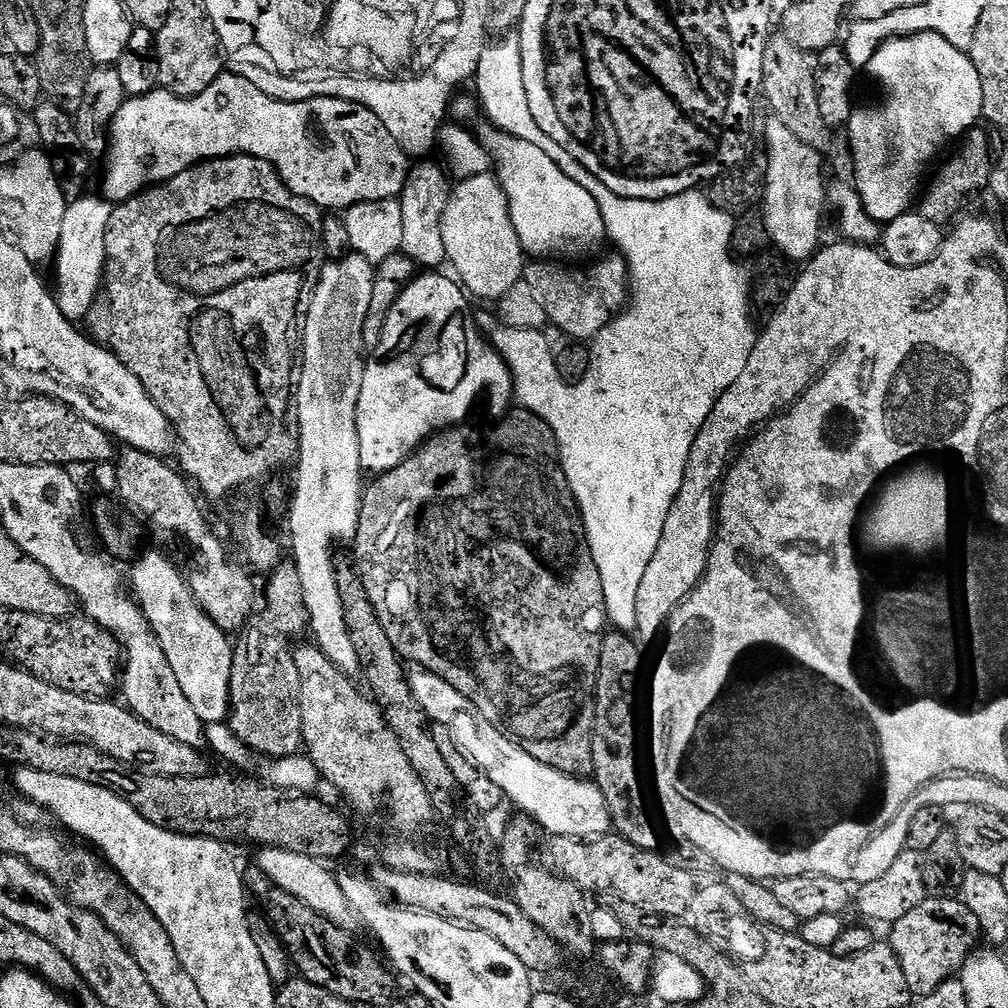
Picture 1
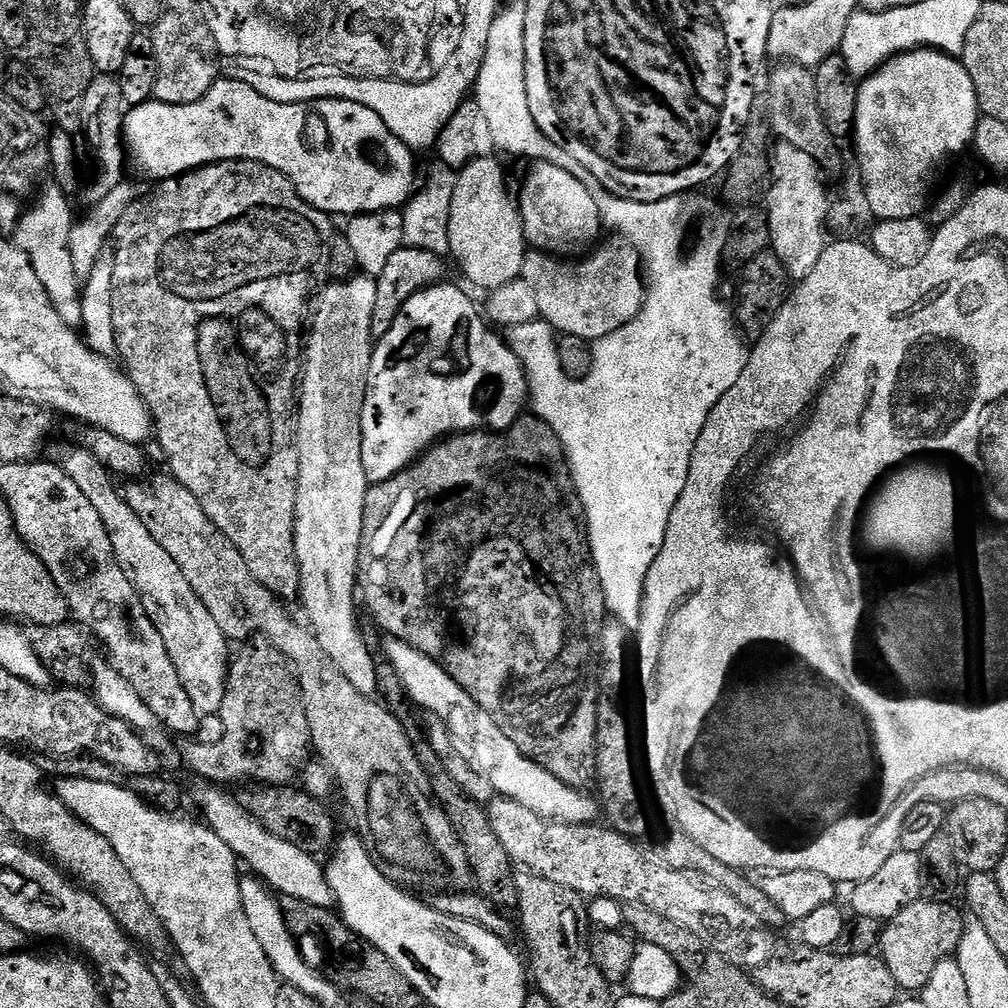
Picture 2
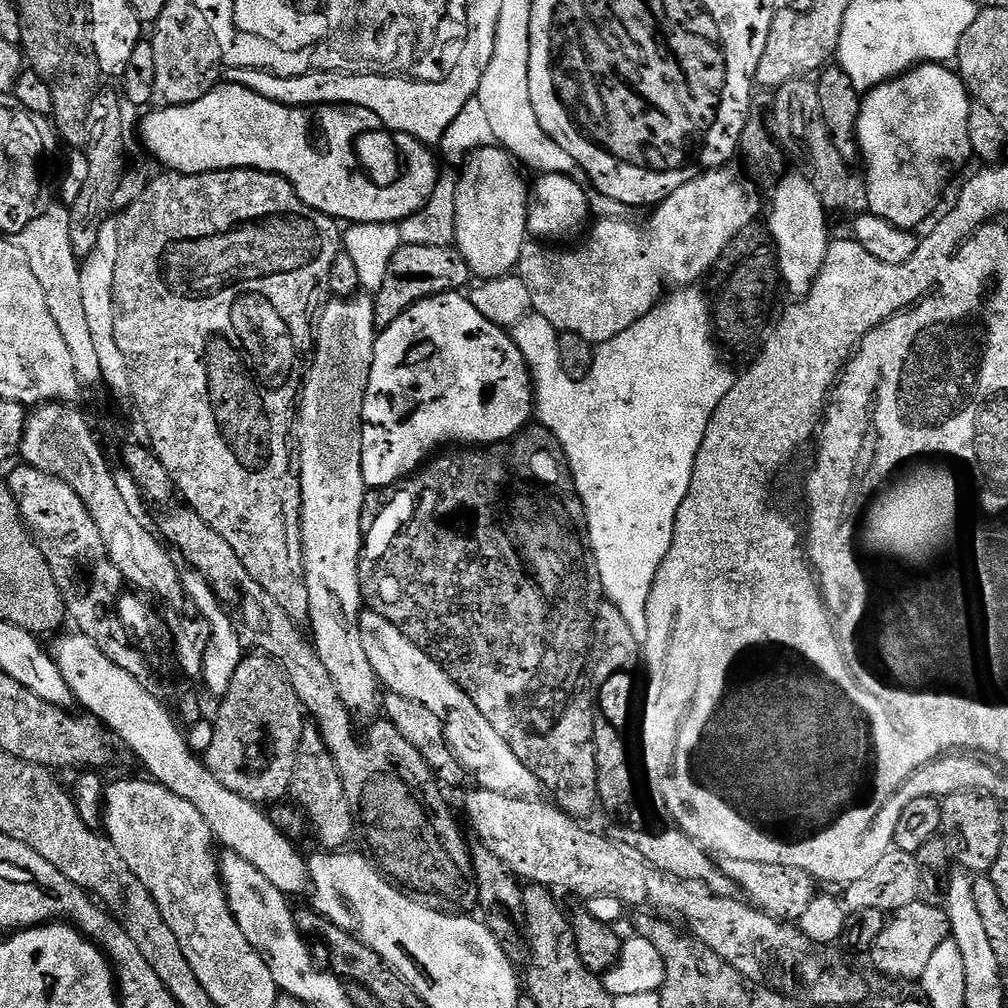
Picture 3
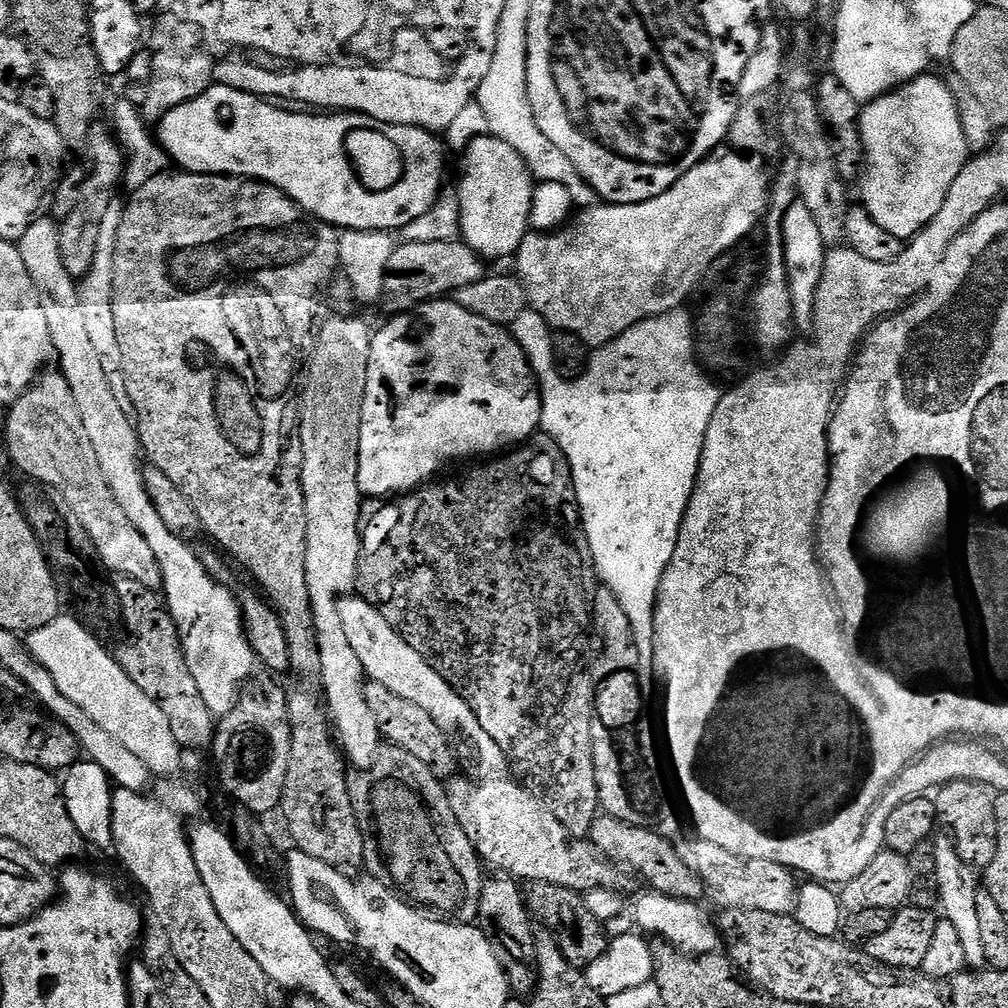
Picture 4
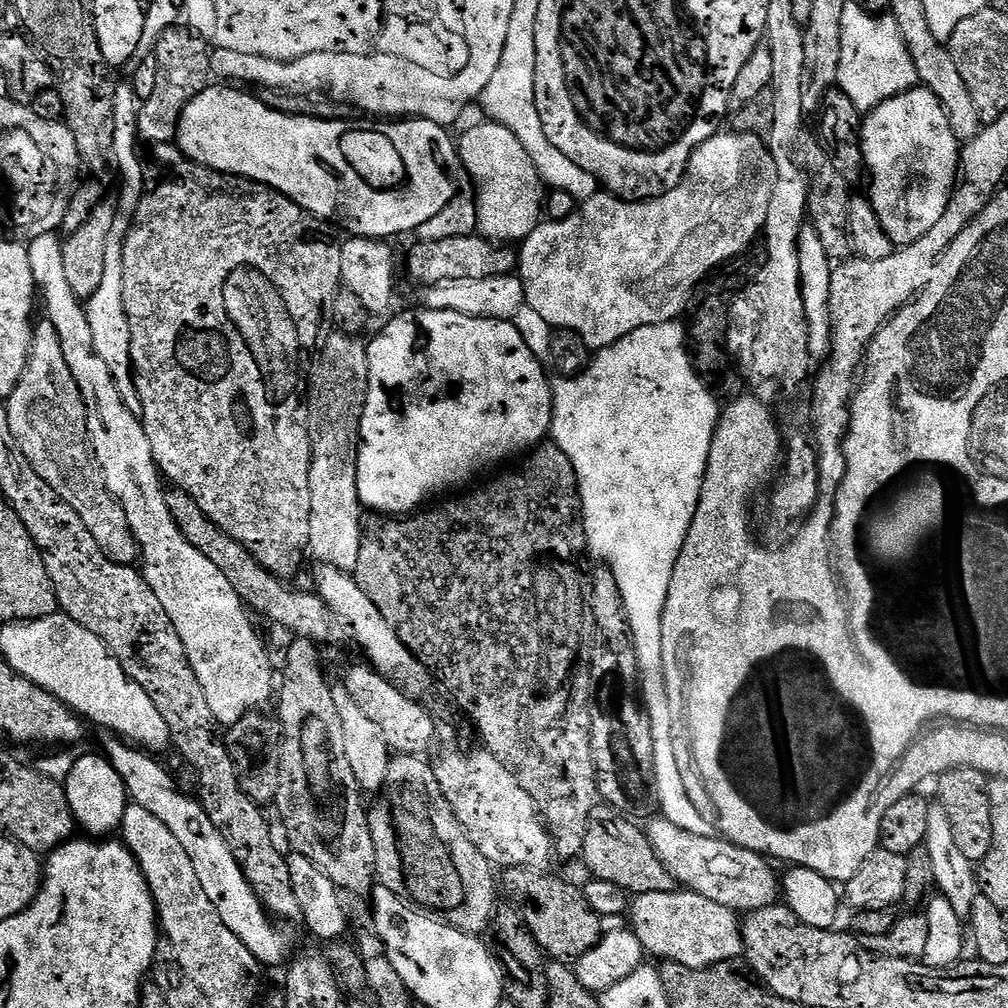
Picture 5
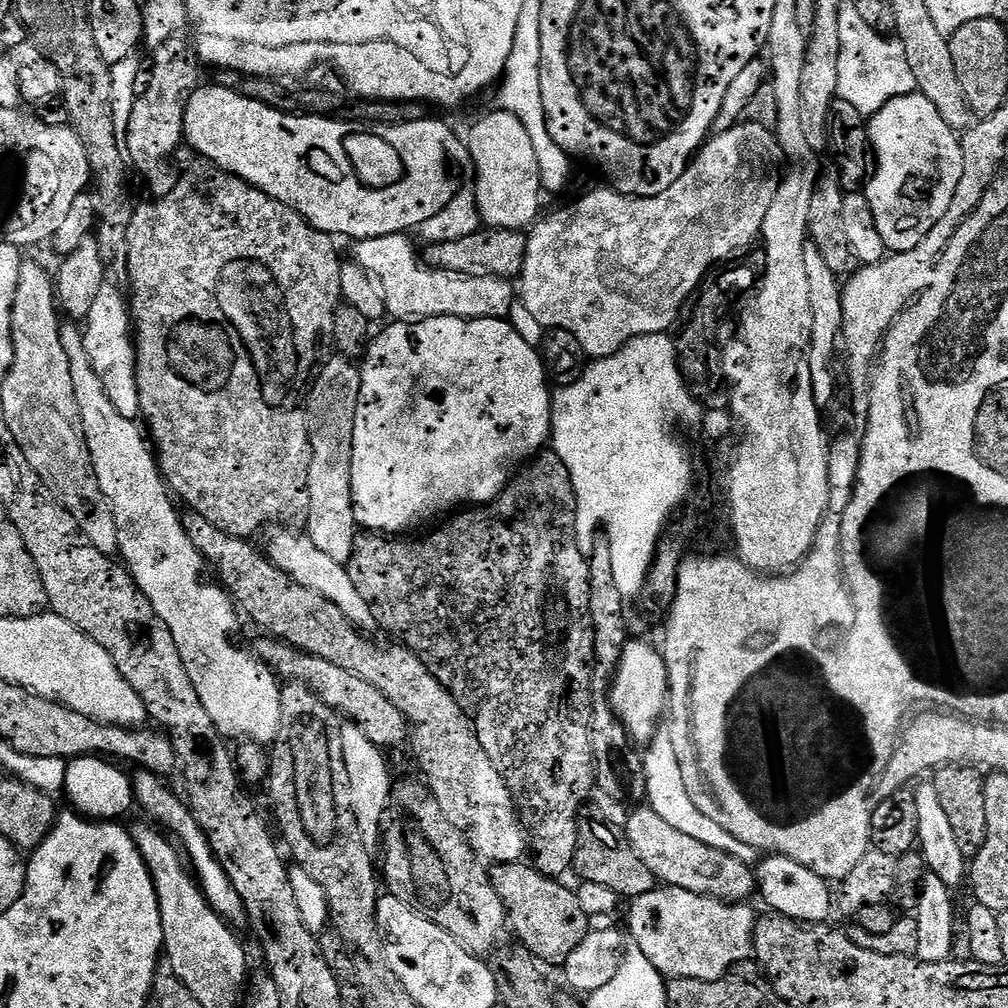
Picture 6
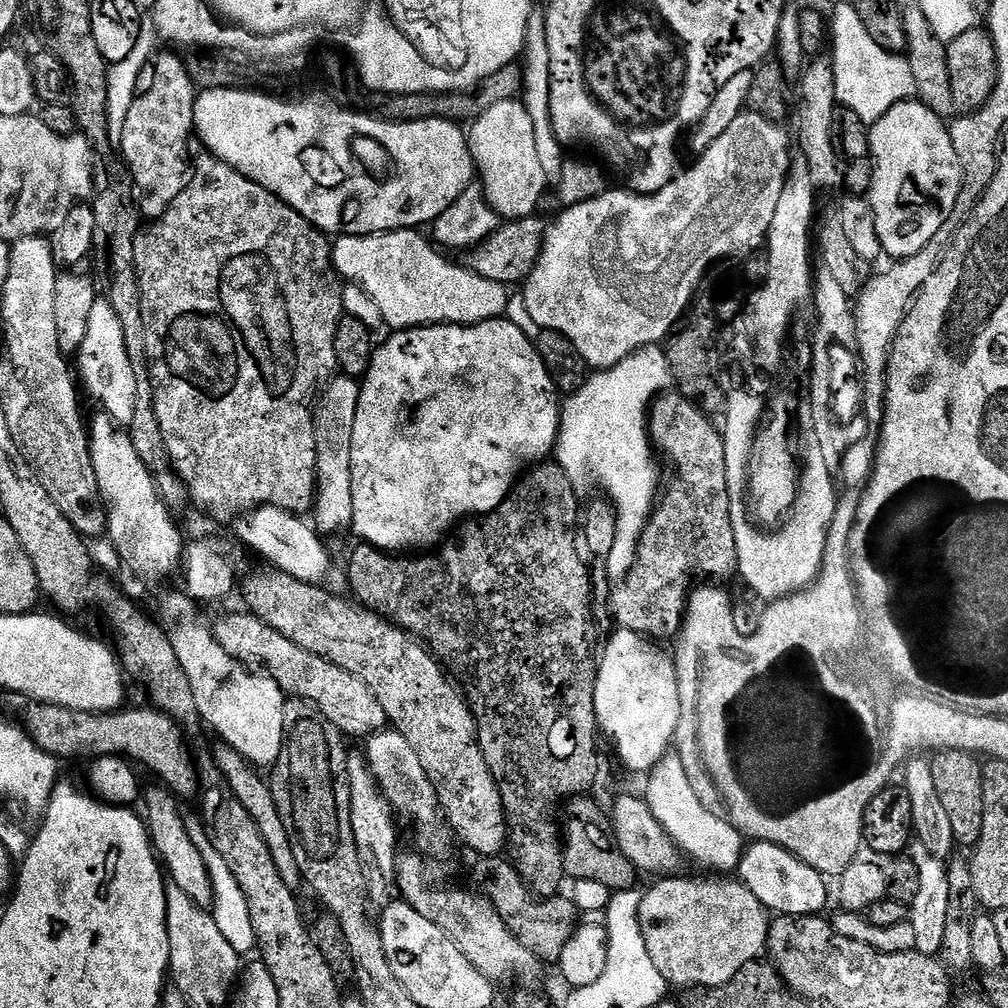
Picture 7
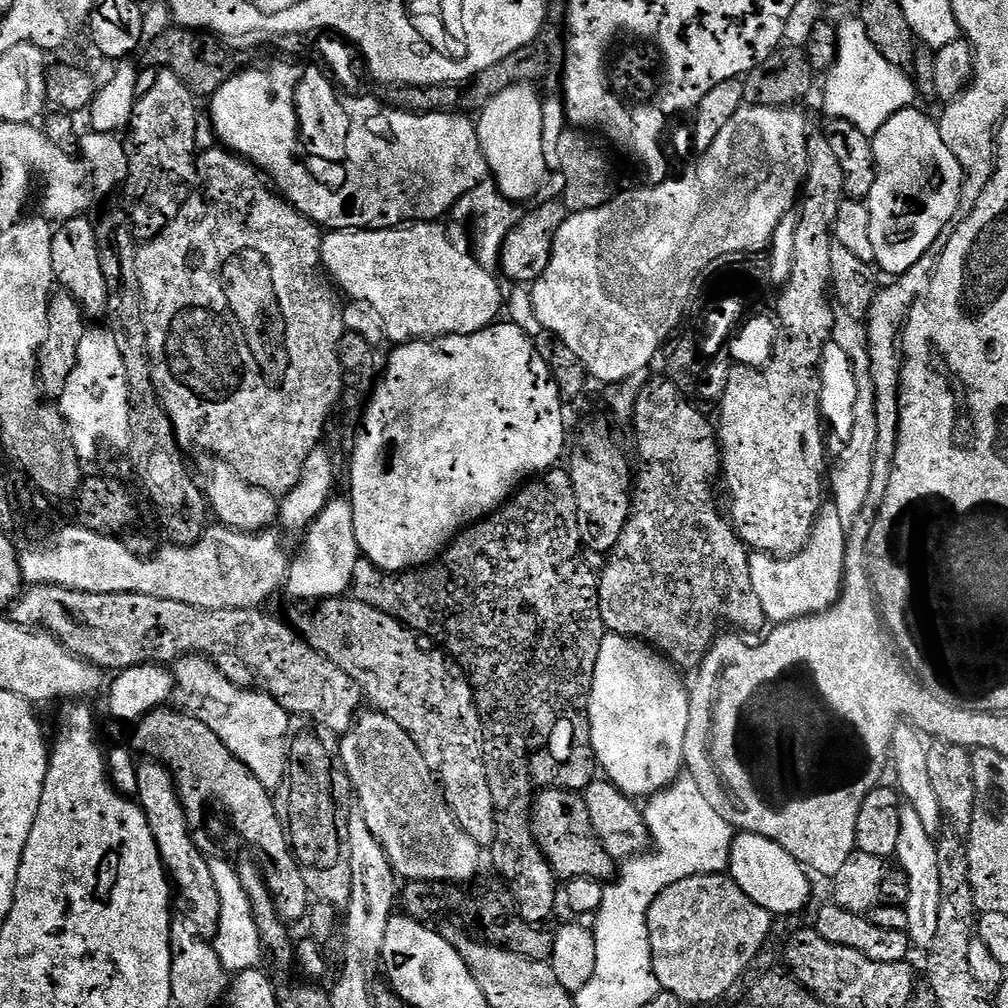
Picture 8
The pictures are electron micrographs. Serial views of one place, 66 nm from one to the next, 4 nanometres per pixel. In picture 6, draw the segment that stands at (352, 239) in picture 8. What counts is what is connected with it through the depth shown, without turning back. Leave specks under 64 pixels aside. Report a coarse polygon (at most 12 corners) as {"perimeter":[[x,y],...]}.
{"perimeter":[[404,234],[355,245],[389,317],[511,317],[512,280],[431,268]]}

